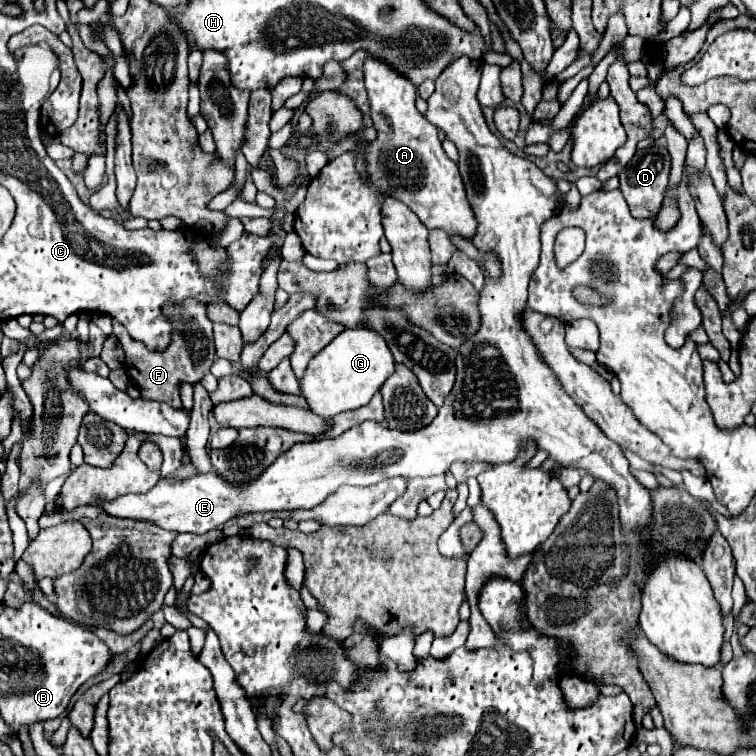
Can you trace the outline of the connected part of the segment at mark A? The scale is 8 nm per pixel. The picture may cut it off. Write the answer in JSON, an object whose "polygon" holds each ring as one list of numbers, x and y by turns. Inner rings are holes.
{"polygon":[[366,58,364,78,378,134,364,150,366,172,358,174,356,154,348,152,328,162,322,172,312,178,306,200,296,210,294,222,294,230,300,234,304,250,318,258,332,258,338,264,350,260,366,262,368,258,378,256,378,242,384,234,382,202,388,196,410,206,428,230,440,228,448,236,472,240,478,222,466,200,458,166,446,156,438,140,438,128,426,122,426,118,416,110,416,88,408,78,402,78,402,74,374,58]]}

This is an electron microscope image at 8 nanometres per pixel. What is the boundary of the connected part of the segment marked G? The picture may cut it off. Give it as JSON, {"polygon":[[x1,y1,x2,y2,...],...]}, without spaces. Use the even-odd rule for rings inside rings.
{"polygon":[[368,328,344,330,318,356,314,356,300,380,300,394,318,416,334,416,370,402,384,380,394,372,392,354,382,336]]}

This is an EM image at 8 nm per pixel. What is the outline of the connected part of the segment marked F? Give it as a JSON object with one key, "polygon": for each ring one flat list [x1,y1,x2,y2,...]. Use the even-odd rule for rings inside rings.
{"polygon":[[190,300,184,302,178,310,166,310,170,314,170,322,174,322,174,338,168,350,162,354,150,354,142,342,134,342,130,334,126,334,126,328,120,322,114,322,114,336,124,348,124,370,140,390,142,398,158,400,158,402,170,402,170,406,180,408,180,386,184,382,196,384,202,380,204,374,210,372,210,366,216,358,214,350,214,338,212,338,212,322,206,318,206,306]]}

